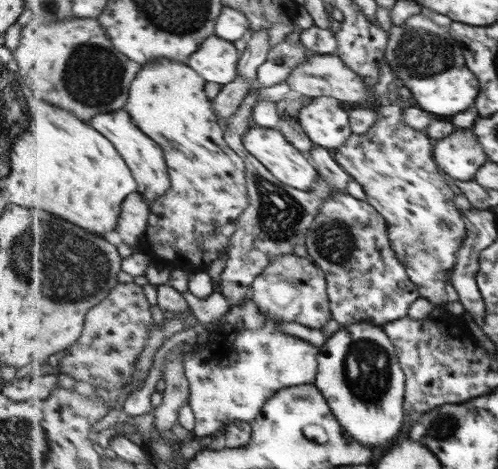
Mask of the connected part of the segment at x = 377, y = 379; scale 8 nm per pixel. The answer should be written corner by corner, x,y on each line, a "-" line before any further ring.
368,321
341,326
320,347
315,384
348,434
369,448
392,445
404,427
407,377
383,326

